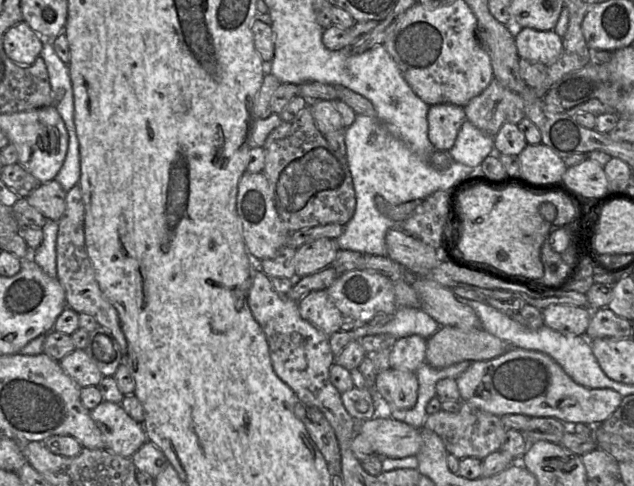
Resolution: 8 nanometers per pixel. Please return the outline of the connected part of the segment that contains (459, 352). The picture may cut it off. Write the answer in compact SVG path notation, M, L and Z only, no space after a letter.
M441 326L427 339L425 362L435 368L445 368L465 360L493 359L510 348L509 343L482 328L463 330Z

